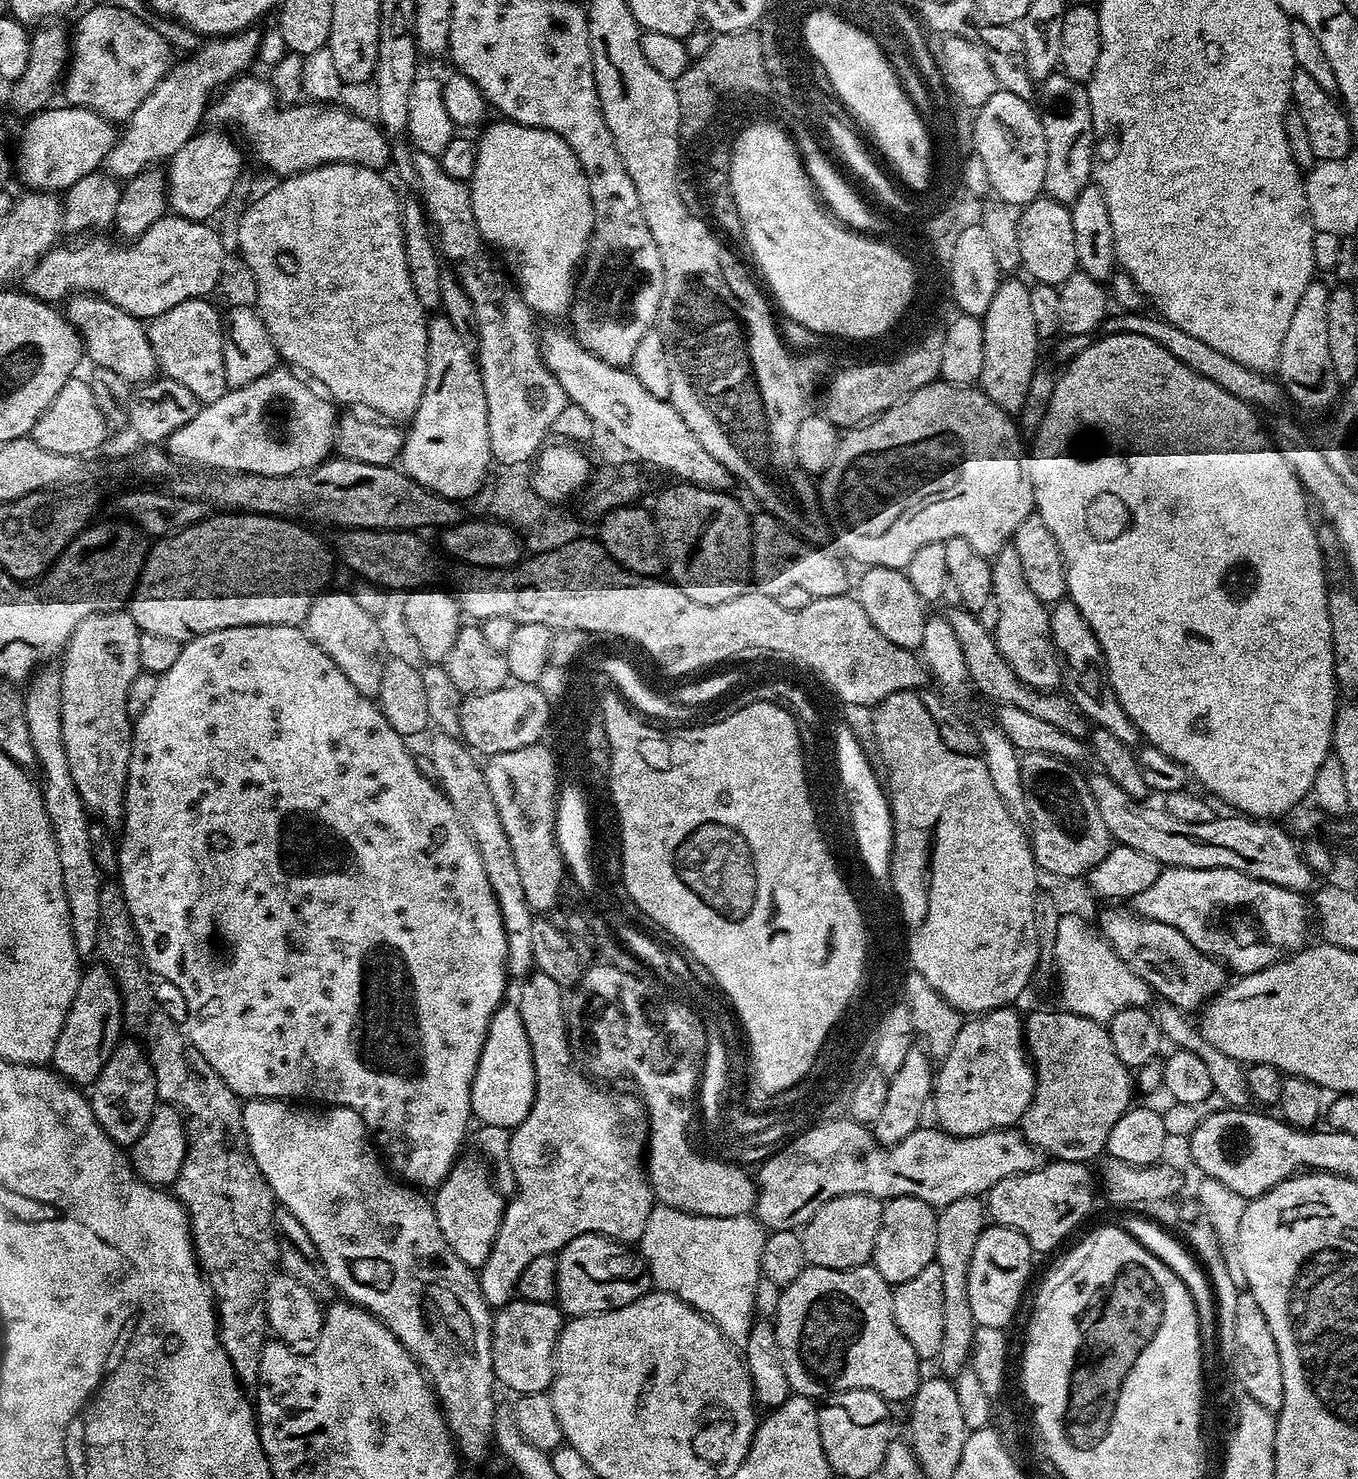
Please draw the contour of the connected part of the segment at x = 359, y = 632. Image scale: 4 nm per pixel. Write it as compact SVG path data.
M321 591L313 596L312 605L303 622L303 629L321 650L350 678L354 690L363 696L379 697L382 670L386 663L382 631L375 615L358 606L355 595L349 592Z

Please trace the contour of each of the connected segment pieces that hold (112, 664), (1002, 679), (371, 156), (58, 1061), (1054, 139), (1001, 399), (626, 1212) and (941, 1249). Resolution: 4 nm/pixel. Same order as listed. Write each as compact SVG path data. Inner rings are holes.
M131 611L95 612L74 626L74 634L70 634L58 664L62 694L62 742L66 746L66 762L70 762L70 778L74 778L74 786L78 788L85 808L105 826L119 825L124 818L124 785L128 782L133 725L126 710L126 694L130 690L130 682L134 682L141 672L138 662L140 634L140 627L134 622Z
M961 607L948 608L946 617L962 648L963 657L966 658L966 670L971 687L977 693L980 691L982 695L996 700L997 705L1018 706L1018 710L1023 710L1025 714L1030 714L1033 718L1042 718L1042 722L1050 722L1050 726L1058 726L1058 730L1066 730L1066 734L1071 736L1084 738L1089 735L1089 721L1084 719L1067 695L1056 690L1039 692L1036 688L1026 686L1026 682L1022 682L1022 678L1018 678L1018 674L1010 670L1006 658L1002 658L998 650L995 635L987 632L982 626L977 613L968 612Z
M245 74L243 76L237 76L231 84L227 85L227 87L225 87L223 91L211 101L206 116L209 121L212 119L213 122L216 123L213 125L216 126L224 126L224 123L237 124L237 126L240 127L241 134L248 139L248 144L252 147L252 152L256 155L257 162L260 163L262 167L269 168L269 170L276 175L276 178L295 176L297 172L308 172L311 168L320 168L324 164L357 164L363 168L374 168L377 170L384 170L384 167L386 167L386 169L389 167L392 158L393 141L385 135L379 123L371 120L371 124L366 117L355 116L354 113L347 112L346 109L342 108L343 106L333 106L331 103L297 102L291 106L281 106L277 103L276 96L272 92L272 87L269 84L269 81L264 78L259 80L258 77L252 75L253 74Z
M102 964L88 967L81 973L74 1002L67 1012L62 1034L55 1043L51 1058L53 1069L69 1083L88 1086L96 1080L102 1066L109 1060L109 1054L119 1043L123 1029L120 992L117 990L107 968Z
M1057 70L1039 81L1038 111L1046 134L1046 178L1044 192L1059 204L1071 205L1093 179L1094 137L1088 89L1083 83Z
M1016 278L1001 279L994 298L990 298L990 310L982 317L982 374L978 381L981 392L994 402L1002 411L1009 414L1019 413L1026 402L1026 390L1038 367L1036 355L1040 352L1042 341L1034 330L1034 313L1030 310L1029 285Z
M533 971L520 984L518 1007L534 1062L534 1102L530 1114L526 1114L517 1128L511 1129L509 1166L516 1180L515 1193L504 1205L504 1217L490 1250L490 1258L486 1258L478 1270L478 1291L485 1305L493 1310L504 1308L514 1299L519 1276L534 1258L559 1253L574 1238L591 1232L609 1236L611 1240L639 1242L646 1218L650 1218L654 1207L652 1185L646 1171L650 1113L645 1101L632 1092L615 1092L608 1088L612 1086L601 1086L581 1071L574 1059L566 1020L564 1024L560 984L548 972L551 971Z
M975 1196L958 1198L950 1206L936 1213L938 1242L936 1243L935 1263L942 1269L942 1350L938 1350L935 1363L940 1364L939 1375L954 1378L969 1367L972 1358L972 1343L978 1327L974 1314L970 1311L970 1258L974 1258L974 1246L986 1227L986 1204Z

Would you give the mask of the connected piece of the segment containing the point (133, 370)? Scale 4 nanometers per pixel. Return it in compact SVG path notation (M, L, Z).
M87 292L69 296L62 311L72 323L79 343L80 340L84 343L83 355L88 355L95 367L114 370L114 374L118 374L118 378L122 378L130 386L146 384L157 375L156 355L150 346L148 329L142 323L141 317L132 316L100 296L93 296Z

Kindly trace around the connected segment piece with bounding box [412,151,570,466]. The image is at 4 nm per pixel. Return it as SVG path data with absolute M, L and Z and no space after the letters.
M413 151L412 160L421 178L418 199L434 229L439 251L447 263L448 260L452 263L450 270L462 282L462 290L466 290L466 298L474 306L475 339L480 340L478 363L486 394L492 459L499 466L527 465L545 447L554 418L570 403L568 395L547 372L538 355L538 340L534 332L532 336L532 309L526 306L511 275L503 267L496 268L488 253L489 245L474 218L471 187L465 181L450 178L435 156Z

